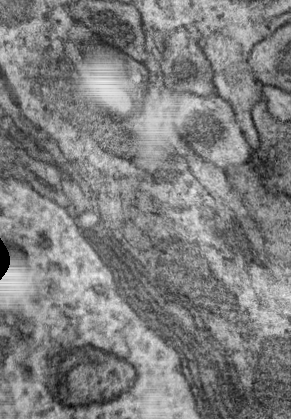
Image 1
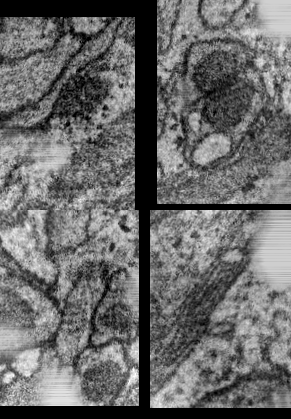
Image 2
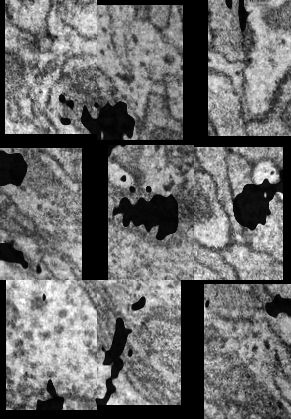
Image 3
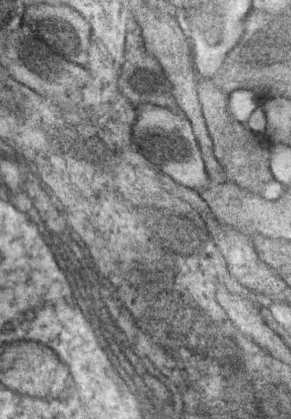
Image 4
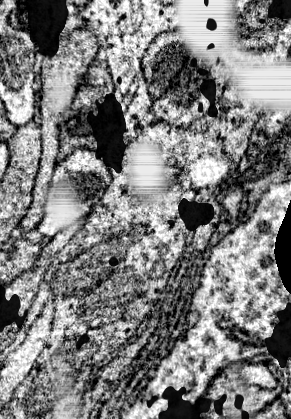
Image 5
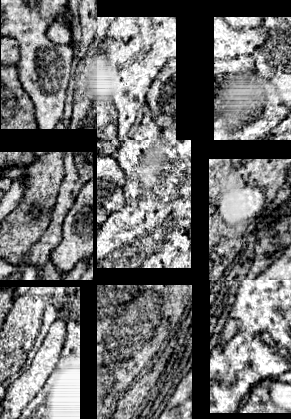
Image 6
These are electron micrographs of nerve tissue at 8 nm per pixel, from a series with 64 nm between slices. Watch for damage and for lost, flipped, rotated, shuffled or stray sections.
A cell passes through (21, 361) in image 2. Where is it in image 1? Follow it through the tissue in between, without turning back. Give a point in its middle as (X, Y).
(279, 105)

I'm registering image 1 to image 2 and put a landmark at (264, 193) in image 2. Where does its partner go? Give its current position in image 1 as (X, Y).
(67, 146)

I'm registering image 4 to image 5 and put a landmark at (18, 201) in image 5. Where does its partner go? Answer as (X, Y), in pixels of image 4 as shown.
(227, 151)

